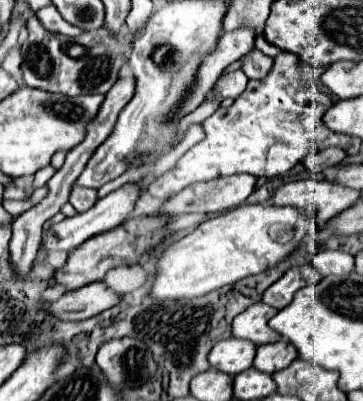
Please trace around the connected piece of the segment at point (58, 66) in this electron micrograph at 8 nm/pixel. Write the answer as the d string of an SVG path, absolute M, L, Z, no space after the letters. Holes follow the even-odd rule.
M29 16L27 20L27 40L21 46L23 52L23 78L25 84L31 88L41 88L47 92L57 92L65 96L81 96L81 94L107 94L109 88L117 82L119 68L125 64L125 52L131 50L131 40L127 34L119 34L117 38L111 36L105 28L87 32L77 38L69 38L63 34L53 34L41 26L41 22L35 16ZM81 44L85 48L85 54L77 58L77 52L71 48Z

